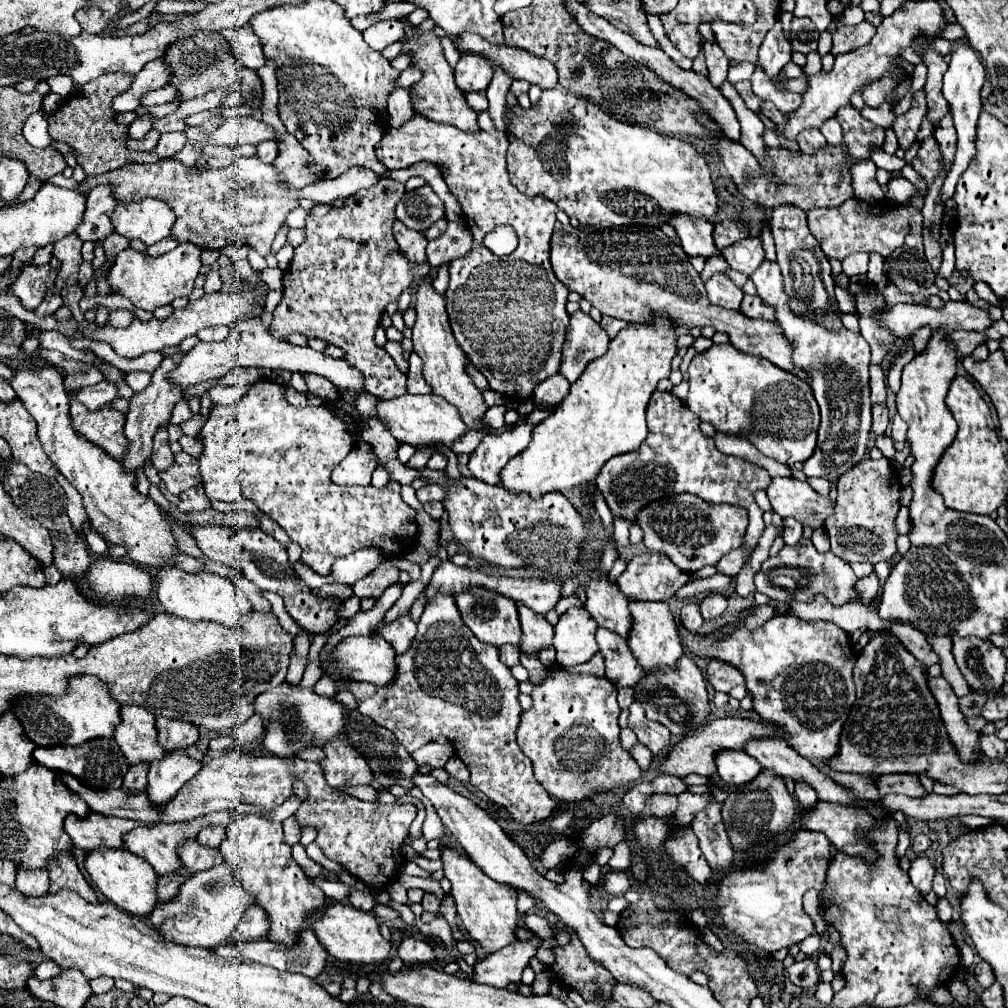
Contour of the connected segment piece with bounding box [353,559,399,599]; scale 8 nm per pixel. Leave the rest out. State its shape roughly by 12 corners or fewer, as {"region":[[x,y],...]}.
{"region":[[383,559],[353,585],[353,595],[381,597],[399,579],[393,561]]}

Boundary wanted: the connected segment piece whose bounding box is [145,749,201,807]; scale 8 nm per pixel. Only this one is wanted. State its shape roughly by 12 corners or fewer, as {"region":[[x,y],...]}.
{"region":[[183,749],[149,765],[147,797],[155,807],[173,801],[201,763]]}

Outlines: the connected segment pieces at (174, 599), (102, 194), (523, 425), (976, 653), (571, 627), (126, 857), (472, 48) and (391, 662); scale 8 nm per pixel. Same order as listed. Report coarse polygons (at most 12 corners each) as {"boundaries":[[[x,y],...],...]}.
{"boundaries":[[[161,569],[165,611],[237,627],[253,611],[231,579]],[[95,187],[75,233],[83,241],[103,241],[115,229],[111,213],[119,201],[111,187]],[[535,405],[513,427],[487,433],[467,465],[497,485],[509,459],[527,449],[533,427],[557,407]],[[955,635],[973,693],[1003,687],[1007,657],[991,641]],[[569,607],[555,625],[557,663],[571,667],[597,653],[597,623]],[[95,849],[85,869],[129,915],[155,909],[159,875],[127,849]],[[463,33],[457,49],[489,57],[509,77],[543,91],[555,65],[525,49]],[[377,635],[347,637],[321,661],[353,681],[383,687],[395,651]]]}

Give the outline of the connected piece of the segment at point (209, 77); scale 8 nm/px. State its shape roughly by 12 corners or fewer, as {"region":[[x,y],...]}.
{"region":[[217,31],[175,41],[161,59],[175,71],[177,103],[219,87],[245,89],[261,109],[259,75]]}

